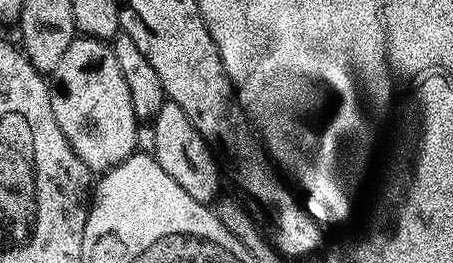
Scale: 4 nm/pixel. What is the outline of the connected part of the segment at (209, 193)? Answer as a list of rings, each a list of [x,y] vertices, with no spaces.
[[[164,100],[163,106],[153,119],[156,131],[156,151],[153,154],[155,162],[184,189],[188,195],[193,195],[193,199],[209,203],[219,194],[219,165],[216,154],[203,136],[189,123],[189,118],[185,116],[185,111],[177,107],[177,103]]]

